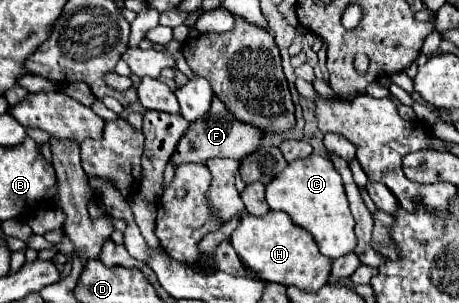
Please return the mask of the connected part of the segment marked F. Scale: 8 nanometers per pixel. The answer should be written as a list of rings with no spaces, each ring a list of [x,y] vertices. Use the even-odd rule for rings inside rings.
[[[214,97],[212,107],[206,113],[206,117],[190,123],[188,131],[184,133],[184,137],[180,139],[180,143],[176,147],[176,153],[172,155],[172,163],[178,167],[182,163],[206,163],[208,159],[214,159],[214,157],[220,157],[220,159],[228,157],[228,159],[240,161],[242,157],[246,157],[258,149],[260,139],[262,139],[262,131],[258,131],[256,127],[252,129],[252,125],[248,125],[248,123],[236,121],[234,115],[228,113],[224,103],[218,97]]]

